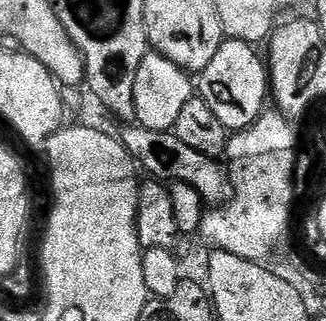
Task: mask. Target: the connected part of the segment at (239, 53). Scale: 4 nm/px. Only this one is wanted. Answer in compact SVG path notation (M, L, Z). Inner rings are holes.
M228 38L218 48L218 52L214 55L214 60L210 60L210 64L206 64L206 68L199 71L198 74L198 94L206 100L206 104L210 104L210 108L214 112L214 116L218 116L218 120L222 120L222 124L230 132L239 132L248 126L254 125L265 113L267 103L270 98L270 83L268 80L268 67L265 59L262 57L255 45L251 42L243 42L242 40L234 40Z

